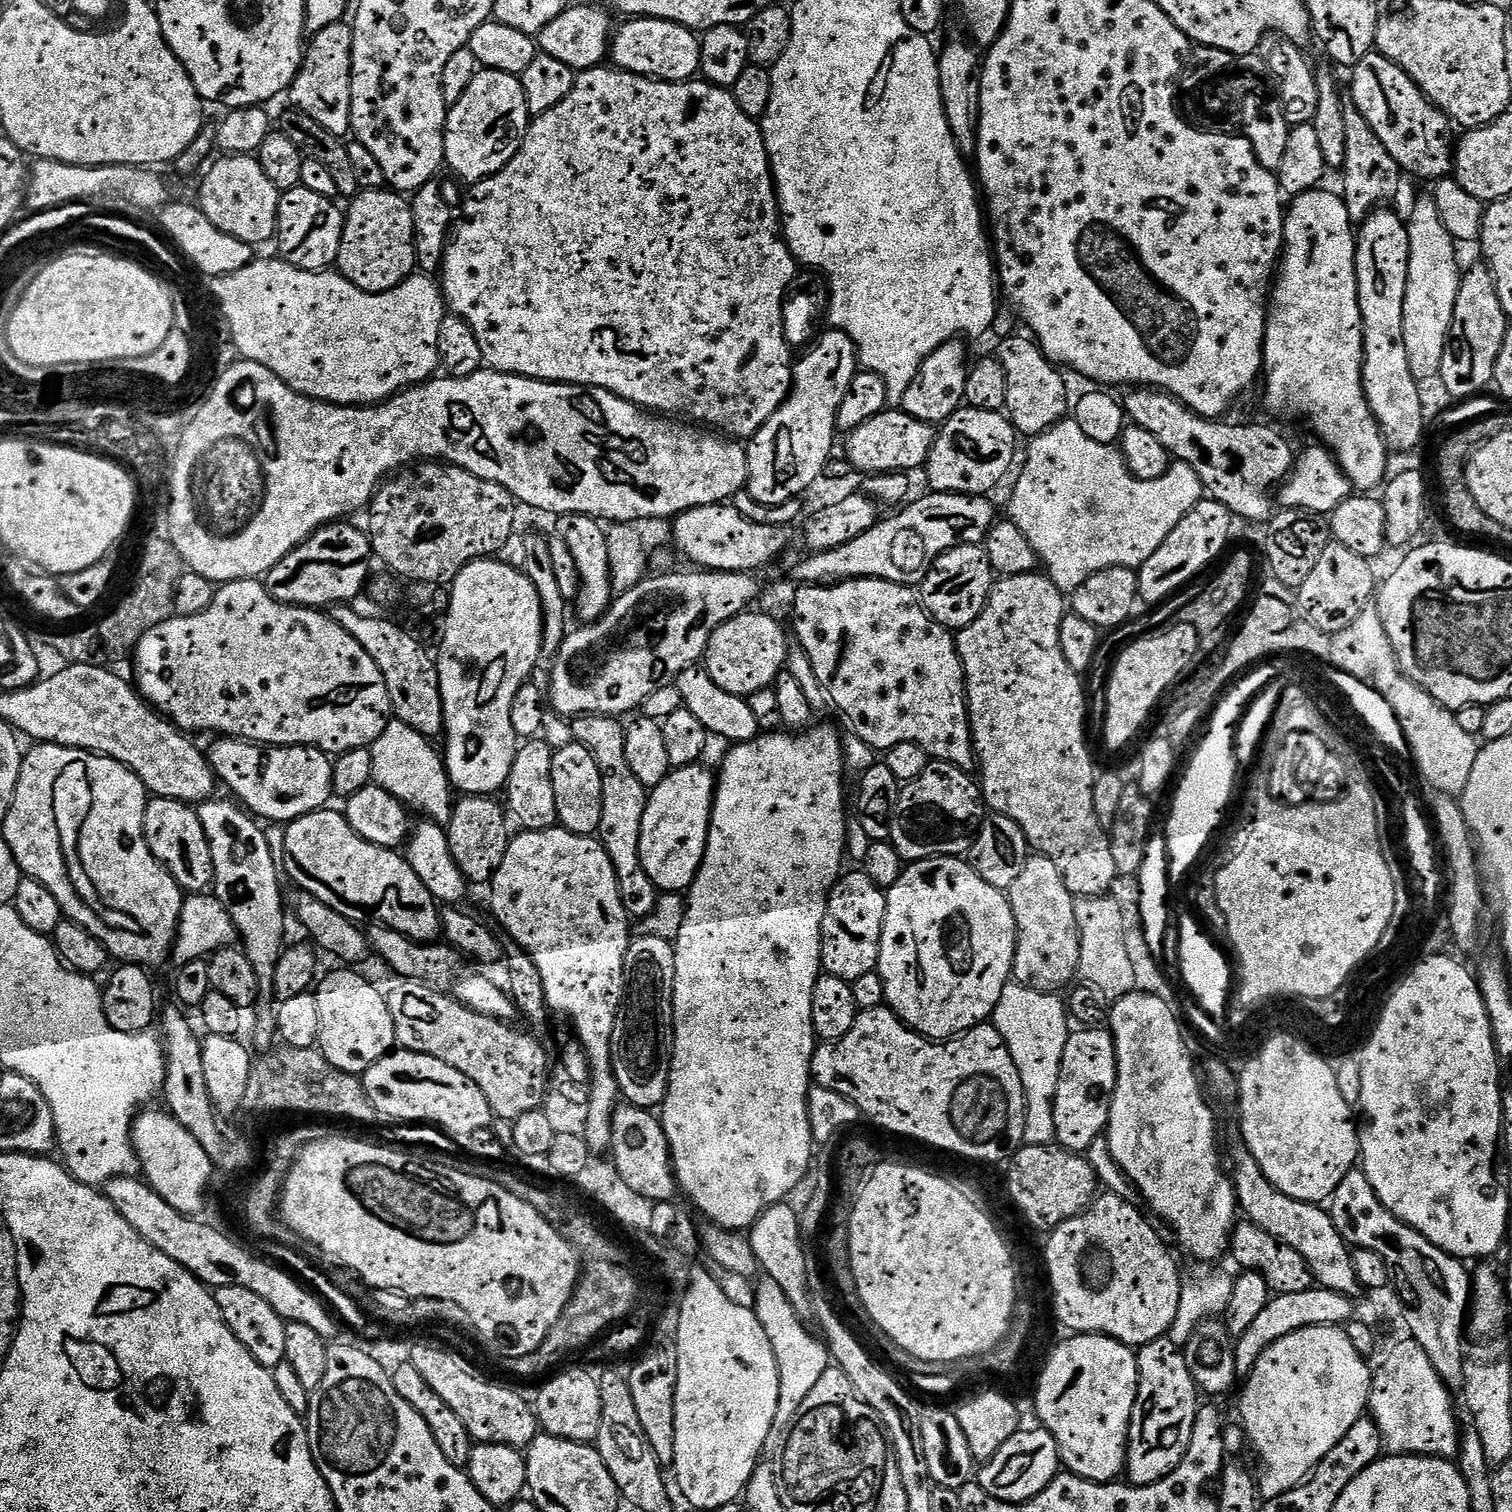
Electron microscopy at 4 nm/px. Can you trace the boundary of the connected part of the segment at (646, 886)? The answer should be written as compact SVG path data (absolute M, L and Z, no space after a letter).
M578 716L571 721L571 739L584 744L594 754L604 779L604 801L602 802L602 822L599 839L610 854L616 877L620 883L620 893L624 896L624 905L629 917L643 918L654 910L658 889L650 880L640 861L640 835L642 818L648 805L649 789L634 778L634 770L626 760L626 740L628 733L625 725L615 716Z

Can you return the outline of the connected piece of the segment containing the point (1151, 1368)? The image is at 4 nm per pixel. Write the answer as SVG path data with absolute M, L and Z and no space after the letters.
M1161 1338L1143 1345L1136 1361L1140 1371L1140 1393L1136 1396L1136 1409L1132 1411L1132 1425L1128 1427L1128 1462L1126 1480L1129 1484L1146 1486L1164 1480L1184 1461L1192 1445L1196 1414L1202 1407L1196 1379L1190 1374L1181 1345L1170 1338Z

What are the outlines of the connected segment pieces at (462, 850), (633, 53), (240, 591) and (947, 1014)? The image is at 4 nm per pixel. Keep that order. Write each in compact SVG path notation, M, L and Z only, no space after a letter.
M465 795L460 799L455 801L452 817L446 826L450 854L469 885L487 885L502 866L502 858L506 858L510 839L508 820L504 817L506 808L492 796Z
M632 18L615 29L610 41L610 60L623 72L665 82L687 82L700 72L700 40L692 29L674 22Z
M255 579L255 580L232 580L232 581L230 581L230 583L229 583L229 584L222 584L222 585L219 585L219 587L217 587L217 588L216 588L216 597L215 597L215 598L214 598L214 599L213 599L213 600L212 600L212 601L211 601L211 602L210 602L210 606L209 606L209 607L208 607L208 608L207 608L207 609L206 609L206 610L202 610L202 614L194 614L194 615L193 615L193 616L178 616L178 615L175 615L175 614L173 614L173 615L172 615L172 616L171 616L171 618L170 618L170 619L168 619L168 620L167 620L167 621L166 621L166 622L162 622L162 623L161 623L161 624L159 624L159 625L158 625L158 626L154 626L154 627L153 627L153 628L152 628L152 629L151 629L151 630L149 630L149 631L148 631L148 633L146 633L146 634L145 634L145 635L144 635L144 636L143 636L143 637L142 637L142 639L141 639L141 640L140 640L140 641L139 641L139 642L138 642L138 646L137 646L137 647L136 647L136 650L135 650L135 653L134 653L134 661L135 661L135 660L136 660L136 680L135 680L135 679L134 679L134 684L135 684L135 687L136 687L136 688L137 688L137 689L138 689L138 691L139 691L139 693L140 693L140 695L141 695L141 696L143 696L143 697L144 697L144 699L145 699L145 700L147 700L147 701L148 701L148 703L149 703L149 704L151 704L151 705L152 705L152 707L153 707L153 708L155 708L155 709L156 709L156 711L157 711L157 712L159 712L159 713L161 713L161 714L163 714L163 715L164 715L164 716L165 716L165 717L167 717L167 719L169 719L169 720L171 720L171 721L172 721L172 723L173 723L173 724L175 724L175 725L176 725L176 727L177 727L177 728L179 728L179 729L180 729L180 731L181 731L181 732L183 732L183 733L185 733L185 734L197 734L197 733L196 733L196 732L216 732L216 733L212 733L212 734L219 734L219 735L220 735L220 736L221 736L221 737L224 737L224 738L235 738L235 739L237 739L237 740L251 740L251 741L252 741L252 743L253 743L253 744L262 744L262 745L265 745L265 746L291 746L291 745L294 745L294 744L303 744L303 745L305 745L305 746L315 746L315 747L318 747L318 748L321 748L321 749L322 749L322 751L324 751L324 752L327 752L327 753L329 753L329 754L339 754L339 753L341 753L341 752L349 752L349 751L350 751L350 750L358 750L358 749L359 749L359 748L366 748L366 747L369 747L369 746L370 746L370 745L372 745L372 743L373 743L373 742L375 742L375 741L376 741L376 739L377 739L377 738L378 738L378 737L380 737L380 736L381 736L381 734L383 734L383 732L384 732L384 731L385 731L385 730L386 730L386 726L387 726L387 725L388 725L388 722L389 722L389 720L391 720L391 719L393 719L393 716L394 716L394 709L393 709L393 706L392 706L392 699L391 699L391 698L390 698L390 694L389 694L389 693L388 693L388 687L387 687L387 686L386 686L386 682L385 682L385 681L384 681L384 675L382 675L382 673L380 673L380 671L379 671L379 670L378 670L378 666L377 666L377 665L376 665L376 663L375 663L375 662L374 662L374 658L370 658L370 654L366 654L366 650L365 650L365 649L364 649L364 647L363 647L363 646L362 646L362 645L361 645L361 644L360 644L360 643L359 643L359 642L357 642L357 641L356 641L356 639L354 639L354 637L353 637L353 636L351 636L351 635L350 635L350 634L349 634L349 632L348 632L348 631L347 631L347 630L345 630L345 628L343 628L343 626L342 626L342 625L340 625L340 624L339 624L339 622L338 622L338 621L336 621L336 620L333 620L333 619L332 619L332 617L331 617L331 615L328 615L328 614L325 614L325 613L324 613L324 612L323 612L323 611L320 611L320 610L317 610L317 609L315 609L315 608L299 608L299 607L298 607L298 606L294 606L294 605L293 605L293 604L279 604L279 603L278 603L278 601L276 601L276 599L275 599L275 598L274 598L274 597L272 597L272 596L271 596L271 594L269 594L269 592L268 592L268 590L267 590L267 587L265 587L265 585L264 585L264 584L263 584L263 583L261 583L261 581L260 581L260 580L259 580L259 579Z
M939 856L938 858L909 863L903 869L896 884L887 889L886 895L888 905L886 906L886 918L884 919L882 942L880 943L878 971L884 983L884 998L887 1007L891 1008L909 1028L914 1028L921 1036L926 1036L929 1040L937 1042L951 1040L969 1032L977 1024L985 1023L996 1008L998 998L1002 998L1002 990L1013 979L1012 964L1016 961L1016 919L1007 895L1001 889L990 886L990 882L983 880L967 859L958 856Z

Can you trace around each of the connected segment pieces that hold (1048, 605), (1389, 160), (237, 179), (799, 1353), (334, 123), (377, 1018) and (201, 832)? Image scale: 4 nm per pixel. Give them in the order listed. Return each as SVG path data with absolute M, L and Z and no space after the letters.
M1039 571L1027 572L1026 574L1018 574L1017 576L1006 576L995 581L994 587L992 589L992 594L989 599L988 604L982 610L982 614L973 624L970 626L966 626L965 628L959 629L955 633L956 638L956 649L958 650L958 654L960 655L960 660L964 663L964 679L968 685L968 714L972 718L972 740L976 746L976 757L978 759L978 769L980 768L980 776L979 779L982 781L982 791L984 793L984 802L985 805L993 813L1008 816L1014 822L1018 822L1018 826L1024 831L1026 834L1026 838L1028 839L1029 845L1039 855L1048 856L1054 862L1054 866L1058 866L1058 870L1062 874L1062 878L1066 882L1066 886L1071 890L1073 897L1079 898L1082 896L1102 896L1113 891L1112 883L1115 880L1118 880L1118 873L1116 871L1115 866L1115 856L1118 853L1117 849L1112 848L1112 844L1108 841L1108 836L1106 833L1105 825L1100 822L1100 812L1098 811L1098 804L1096 808L1096 792L1098 796L1098 767L1096 768L1096 764L1092 761L1092 752L1088 749L1088 696L1084 693L1084 684L1082 681L1081 673L1075 672L1070 666L1070 662L1066 660L1066 654L1064 653L1062 646L1062 638L1060 637L1060 631L1062 630L1064 617L1066 615L1066 596L1065 593L1060 591L1060 588L1057 584L1052 581L1051 575L1043 574L1044 576L1040 576L1041 573Z
M1360 114L1348 116L1348 158L1344 163L1342 175L1344 175L1344 190L1342 197L1353 221L1363 222L1368 215L1377 208L1387 205L1400 192L1400 178L1402 171L1398 162L1390 156L1389 150L1379 140L1367 121Z
M220 156L221 160L203 173L204 181L200 184L198 207L204 211L206 218L226 234L242 238L242 242L252 244L263 236L271 237L276 230L276 215L282 195L266 178L259 159L251 156Z
M767 1278L761 1279L756 1290L756 1304L754 1311L758 1322L762 1322L762 1330L766 1330L766 1338L770 1338L770 1346L774 1350L774 1358L778 1366L780 1379L780 1393L778 1394L778 1414L774 1414L774 1426L770 1426L770 1434L766 1434L766 1442L762 1453L763 1459L768 1462L783 1457L784 1448L792 1433L792 1423L796 1421L798 1410L802 1402L806 1402L806 1394L814 1390L818 1378L830 1366L830 1357L827 1347L819 1339L816 1340L808 1333L805 1321L794 1310L786 1290L778 1286L778 1282Z
M348 22L331 24L318 30L307 41L304 61L290 89L291 107L310 114L318 126L326 126L330 134L341 138L352 131L352 25Z
M356 970L344 971L348 972L332 972L325 980L323 977L315 989L320 1023L318 1047L330 1066L348 1072L351 1076L360 1076L370 1066L374 1066L374 1062L397 1047L396 1027L385 993L380 993Z
M149 799L144 819L144 833L150 850L188 894L204 894L213 887L215 868L212 865L211 844L195 807L183 800Z

